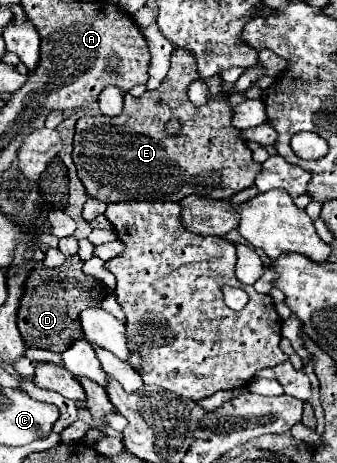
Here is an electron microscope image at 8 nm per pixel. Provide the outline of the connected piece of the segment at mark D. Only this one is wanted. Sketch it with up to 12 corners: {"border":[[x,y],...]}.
{"border":[[79,256],[27,278],[17,326],[27,346],[63,352],[101,284]]}

